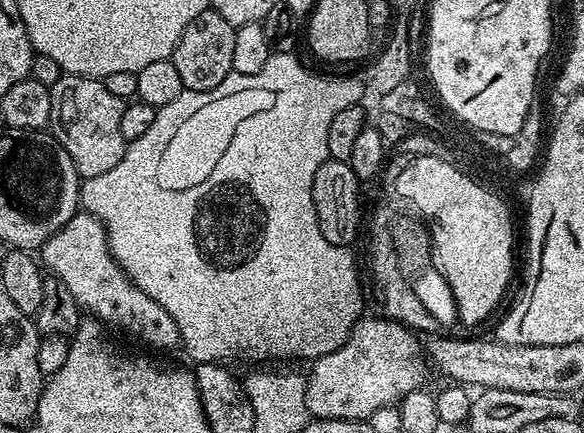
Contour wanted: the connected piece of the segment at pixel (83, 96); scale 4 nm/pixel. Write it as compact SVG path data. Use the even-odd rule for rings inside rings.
M63 74L56 80L56 84L50 87L52 96L52 116L50 117L49 129L54 138L72 156L72 164L76 164L76 172L83 179L92 176L100 176L100 172L109 172L116 168L126 151L127 142L124 136L120 136L120 116L124 116L126 102L120 96L112 96L108 92L105 81L97 78L85 78L75 74Z

